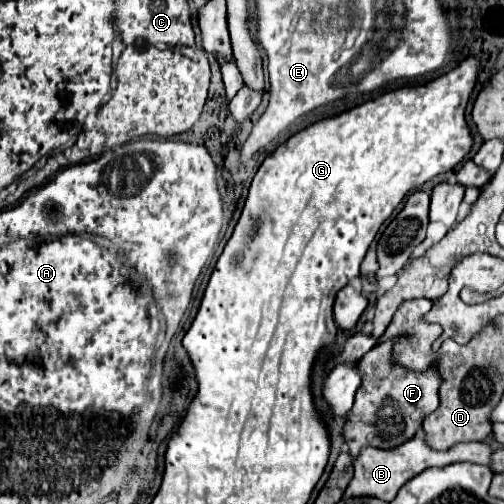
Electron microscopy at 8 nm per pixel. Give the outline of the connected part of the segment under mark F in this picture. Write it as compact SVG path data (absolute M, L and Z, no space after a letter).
M389 340L371 348L359 360L359 370L363 374L363 384L355 394L355 404L343 426L343 436L353 458L357 458L365 446L395 448L413 438L423 418L439 406L441 386L437 364L431 364L425 372L411 372L393 360L393 342Z

